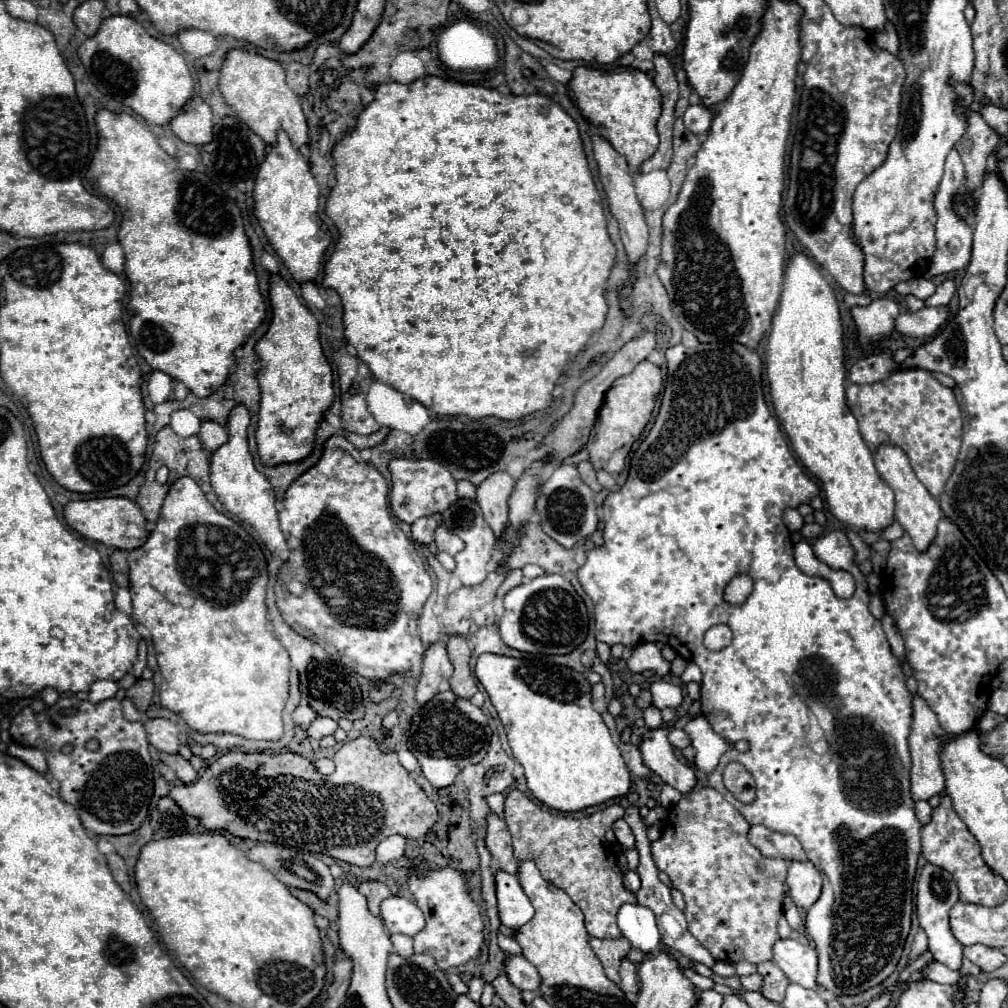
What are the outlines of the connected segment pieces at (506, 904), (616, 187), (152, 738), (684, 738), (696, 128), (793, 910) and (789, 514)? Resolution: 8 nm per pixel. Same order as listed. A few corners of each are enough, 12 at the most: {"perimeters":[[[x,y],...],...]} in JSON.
{"perimeters":[[[498,871],[502,925],[522,927],[534,907],[518,877]],[[600,135],[592,149],[628,259],[648,247],[626,159]],[[168,719],[146,721],[150,745],[178,753],[178,729]],[[672,729],[668,741],[678,749],[690,745],[688,737],[682,729]],[[702,103],[690,105],[684,125],[692,133],[708,133],[714,111]],[[794,903],[786,907],[784,913],[792,929],[802,927],[802,915]],[[798,509],[784,513],[786,527],[794,533],[804,527]]]}

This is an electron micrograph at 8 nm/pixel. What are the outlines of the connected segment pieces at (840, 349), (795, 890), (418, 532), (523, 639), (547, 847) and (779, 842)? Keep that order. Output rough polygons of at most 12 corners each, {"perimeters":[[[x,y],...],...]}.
{"perimeters":[[[806,253],[768,335],[774,411],[832,515],[874,533],[894,493],[846,405],[840,307]],[[790,861],[790,897],[810,909],[822,875],[810,861]],[[442,515],[420,517],[412,525],[418,543],[430,543],[442,523]],[[562,575],[506,593],[498,631],[512,649],[566,655],[588,611]],[[506,795],[518,861],[582,909],[590,937],[620,937],[624,887],[606,831],[625,809],[588,817]],[[750,827],[750,843],[768,857],[806,859],[794,835]]]}

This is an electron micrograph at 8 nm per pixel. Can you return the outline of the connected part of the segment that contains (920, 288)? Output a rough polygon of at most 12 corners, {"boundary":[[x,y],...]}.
{"boundary":[[924,277],[898,283],[900,295],[928,299],[936,285]]}

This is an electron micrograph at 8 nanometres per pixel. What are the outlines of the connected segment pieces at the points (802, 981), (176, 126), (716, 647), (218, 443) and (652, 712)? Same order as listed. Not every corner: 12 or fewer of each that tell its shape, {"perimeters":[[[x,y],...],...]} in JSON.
{"perimeters":[[[796,939],[774,945],[792,983],[816,989],[818,951]],[[194,99],[170,123],[190,145],[212,141],[214,113]],[[716,625],[706,631],[704,645],[720,651],[732,643],[728,625]],[[204,421],[198,439],[214,453],[228,441],[224,425]],[[654,705],[644,709],[644,721],[648,729],[662,725],[660,709]]]}

